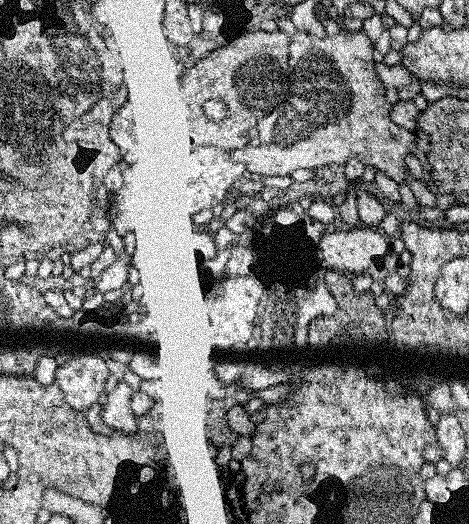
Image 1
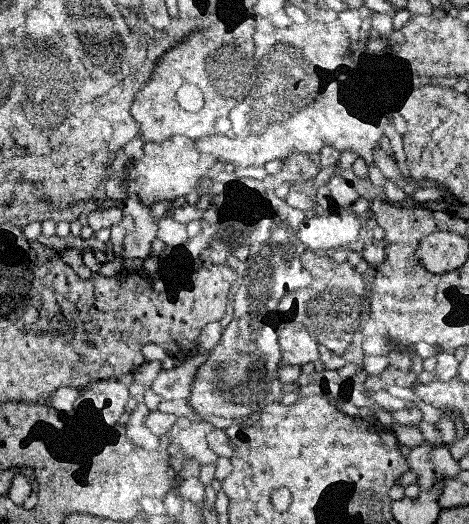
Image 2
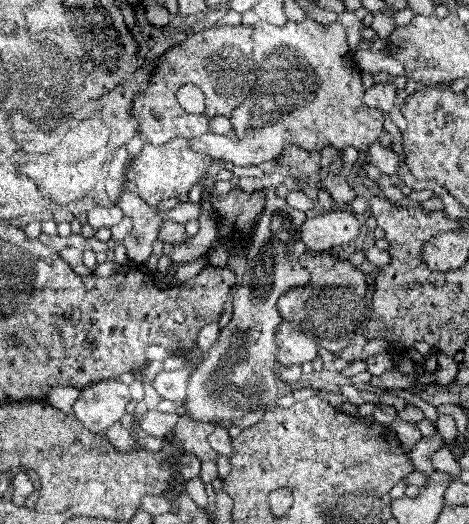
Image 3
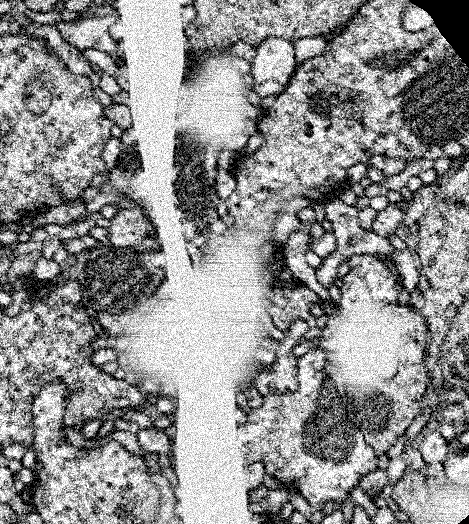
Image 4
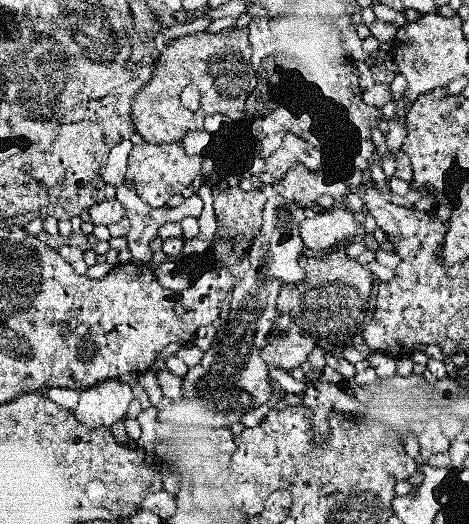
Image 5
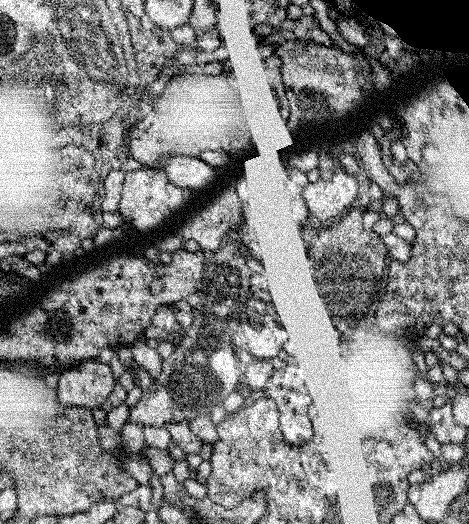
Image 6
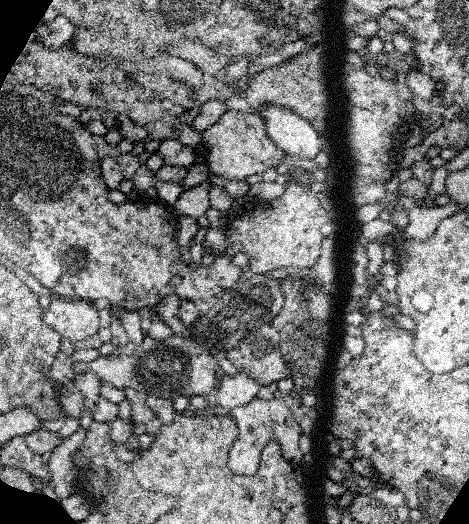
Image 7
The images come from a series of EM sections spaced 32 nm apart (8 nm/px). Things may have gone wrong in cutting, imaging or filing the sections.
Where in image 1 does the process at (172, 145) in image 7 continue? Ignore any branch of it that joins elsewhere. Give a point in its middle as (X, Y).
(89, 256)

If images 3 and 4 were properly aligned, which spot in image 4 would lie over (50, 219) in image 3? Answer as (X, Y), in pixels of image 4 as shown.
(432, 182)

